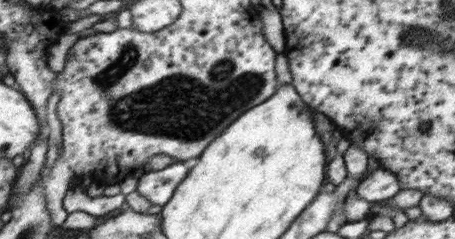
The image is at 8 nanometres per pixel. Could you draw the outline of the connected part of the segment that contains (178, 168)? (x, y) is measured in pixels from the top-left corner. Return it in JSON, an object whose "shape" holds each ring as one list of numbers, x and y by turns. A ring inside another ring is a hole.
{"shape":[[177,161,161,171,147,171,138,180,135,193,164,207,173,199,177,187,187,179,191,170,191,166,187,166,184,161]]}

